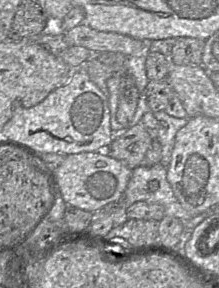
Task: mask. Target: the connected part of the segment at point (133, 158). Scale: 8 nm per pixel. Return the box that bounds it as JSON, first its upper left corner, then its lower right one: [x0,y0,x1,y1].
[104,124,152,170]

